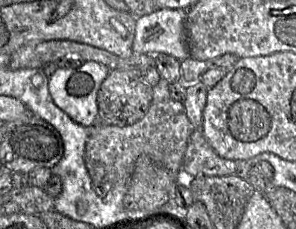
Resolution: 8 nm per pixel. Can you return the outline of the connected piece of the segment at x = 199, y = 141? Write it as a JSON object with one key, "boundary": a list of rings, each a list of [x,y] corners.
{"boundary":[[[195,128],[188,138],[182,171],[186,177],[233,175],[236,161],[219,156],[206,140],[201,128]]]}

